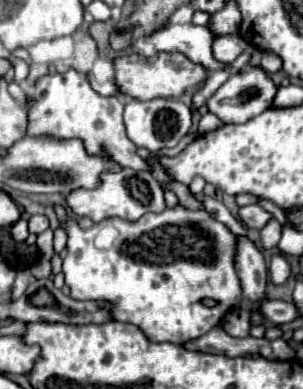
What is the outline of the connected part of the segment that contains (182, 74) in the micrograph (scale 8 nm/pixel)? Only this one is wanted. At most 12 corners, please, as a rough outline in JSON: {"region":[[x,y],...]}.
{"region":[[181,53],[115,59],[121,93],[181,97],[207,79]]}

